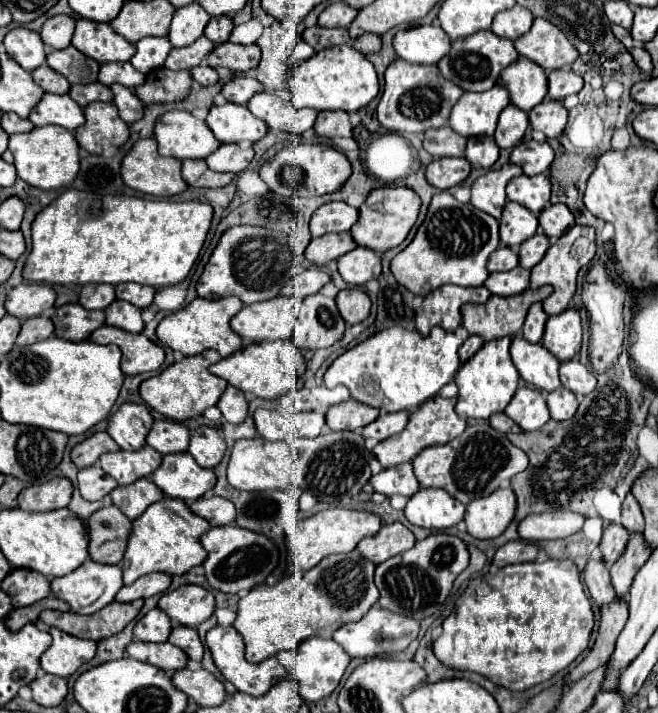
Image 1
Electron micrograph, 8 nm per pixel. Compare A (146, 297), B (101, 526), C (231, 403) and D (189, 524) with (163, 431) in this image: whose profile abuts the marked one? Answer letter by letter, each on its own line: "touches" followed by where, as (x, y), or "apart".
A: apart
B: apart
C: apart
D: apart

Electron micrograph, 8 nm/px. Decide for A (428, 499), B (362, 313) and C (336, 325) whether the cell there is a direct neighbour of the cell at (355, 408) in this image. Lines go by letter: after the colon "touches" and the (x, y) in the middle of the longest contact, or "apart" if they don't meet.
A: apart
B: apart
C: apart

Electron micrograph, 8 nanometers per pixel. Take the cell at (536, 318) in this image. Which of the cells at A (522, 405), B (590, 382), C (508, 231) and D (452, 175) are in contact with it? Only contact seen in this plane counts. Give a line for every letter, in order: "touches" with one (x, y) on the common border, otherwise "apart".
A: apart
B: apart
C: apart
D: apart

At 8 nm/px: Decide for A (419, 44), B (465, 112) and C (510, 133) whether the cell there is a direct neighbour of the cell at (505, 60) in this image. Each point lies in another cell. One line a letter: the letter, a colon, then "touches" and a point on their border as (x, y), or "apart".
A: touches (445, 54)
B: touches (480, 91)
C: apart

